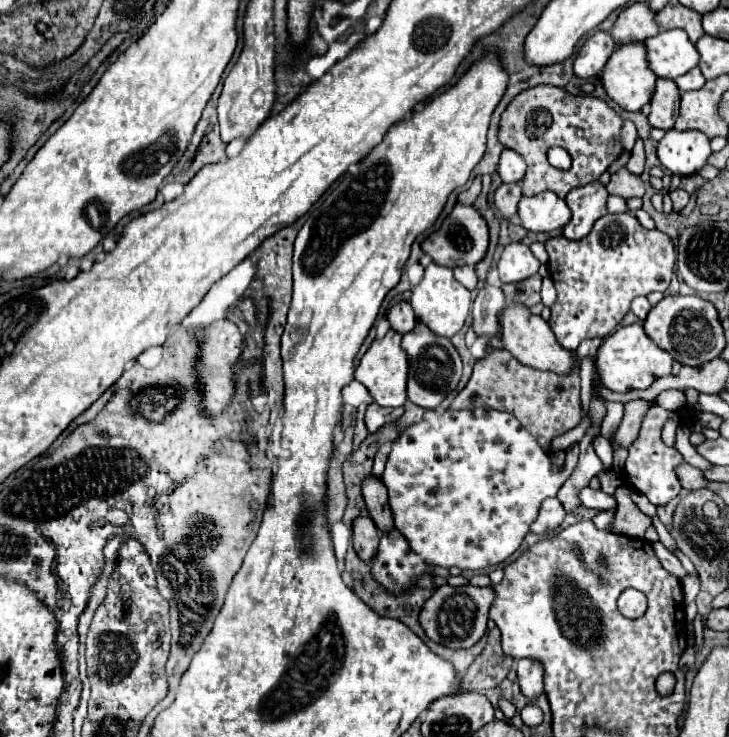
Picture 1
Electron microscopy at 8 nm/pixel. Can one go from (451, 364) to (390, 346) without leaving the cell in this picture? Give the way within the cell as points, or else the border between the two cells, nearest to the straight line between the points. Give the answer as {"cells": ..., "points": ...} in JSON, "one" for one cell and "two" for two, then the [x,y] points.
{"cells":"two","points":[[403,335],[401,345],[404,349],[404,352],[406,352],[407,354],[409,364],[409,372],[407,377],[407,401]]}

